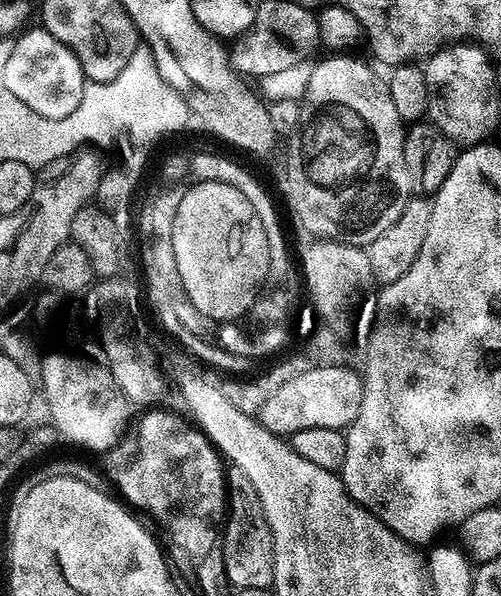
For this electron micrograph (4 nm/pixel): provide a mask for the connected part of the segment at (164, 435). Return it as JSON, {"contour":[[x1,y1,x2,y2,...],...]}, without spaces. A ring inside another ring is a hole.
{"contour":[[148,410,136,427,136,448,132,455,125,459,119,459,116,453,107,456,108,475,120,490,119,498,129,508,143,511,149,516,162,511,154,509,156,505,180,505,180,511,188,509,192,519,200,519,210,511,214,511,212,517,218,515,218,511,226,511,226,463,216,444,195,422,187,418,184,420,172,411]]}

